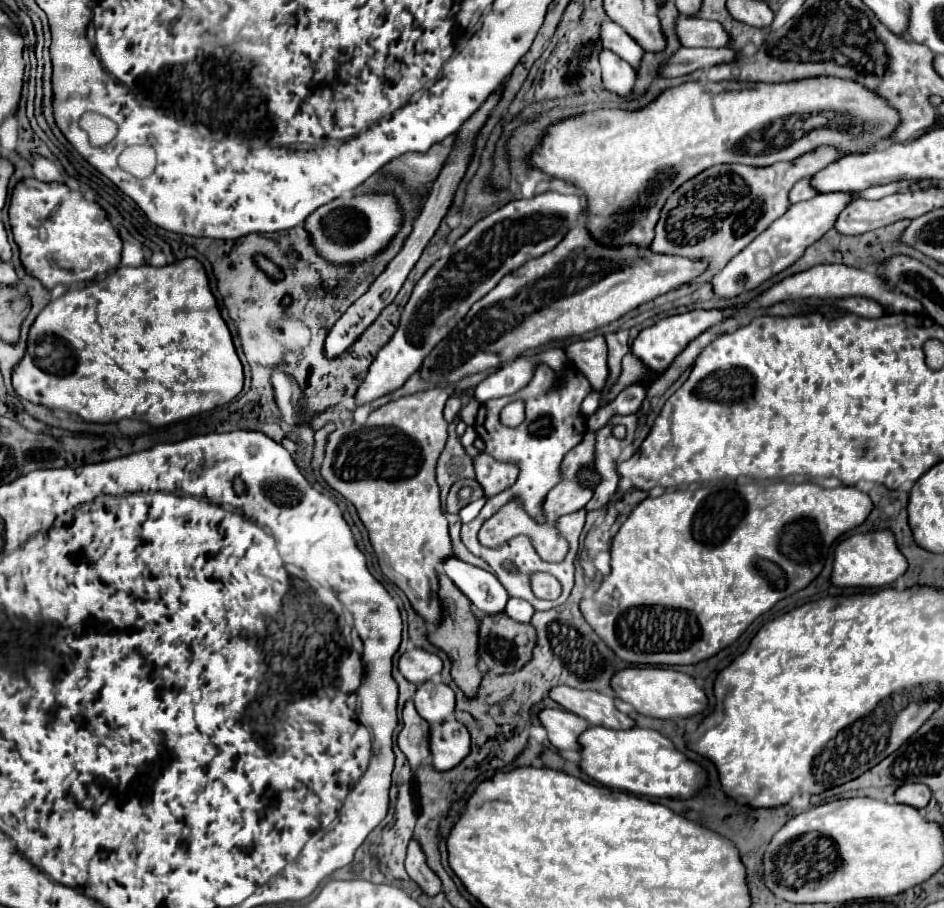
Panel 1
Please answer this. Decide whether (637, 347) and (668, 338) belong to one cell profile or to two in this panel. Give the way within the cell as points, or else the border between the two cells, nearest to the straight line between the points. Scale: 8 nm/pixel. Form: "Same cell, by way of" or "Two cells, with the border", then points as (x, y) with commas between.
Same cell, by way of (658, 348)

